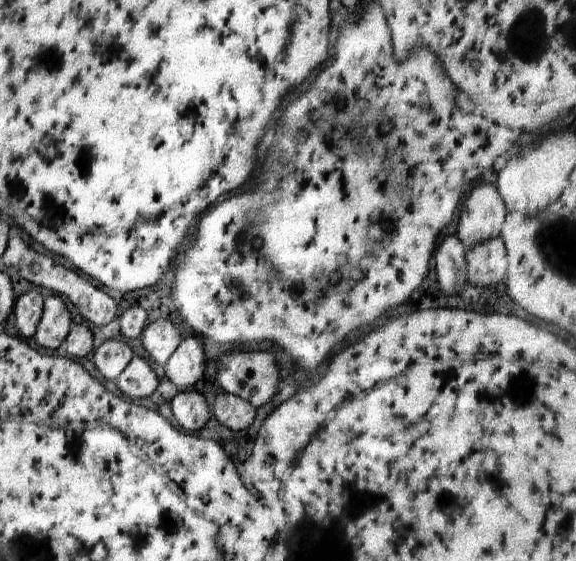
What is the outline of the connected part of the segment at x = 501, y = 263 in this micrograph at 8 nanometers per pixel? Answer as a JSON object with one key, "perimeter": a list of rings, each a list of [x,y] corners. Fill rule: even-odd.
{"perimeter":[[[498,236],[475,243],[465,250],[467,282],[470,285],[496,285],[504,280],[509,261],[503,239]]]}

